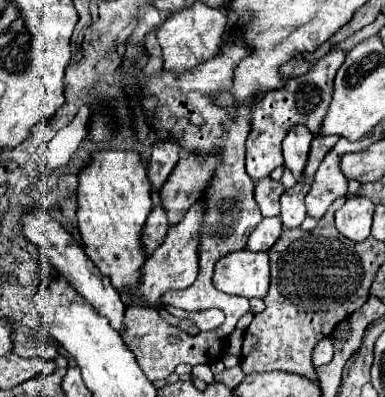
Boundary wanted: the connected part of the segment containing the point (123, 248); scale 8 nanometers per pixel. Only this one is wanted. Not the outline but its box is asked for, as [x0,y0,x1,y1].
[79,150,153,290]

